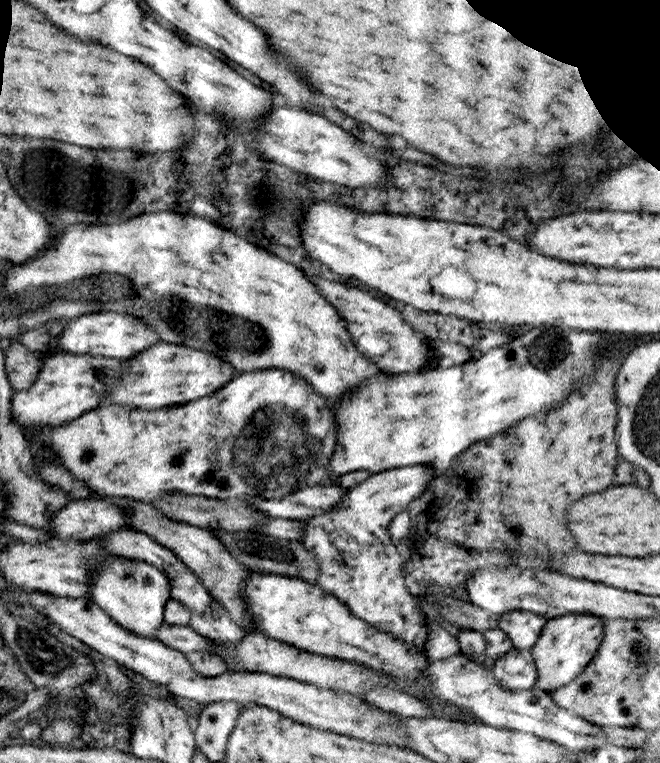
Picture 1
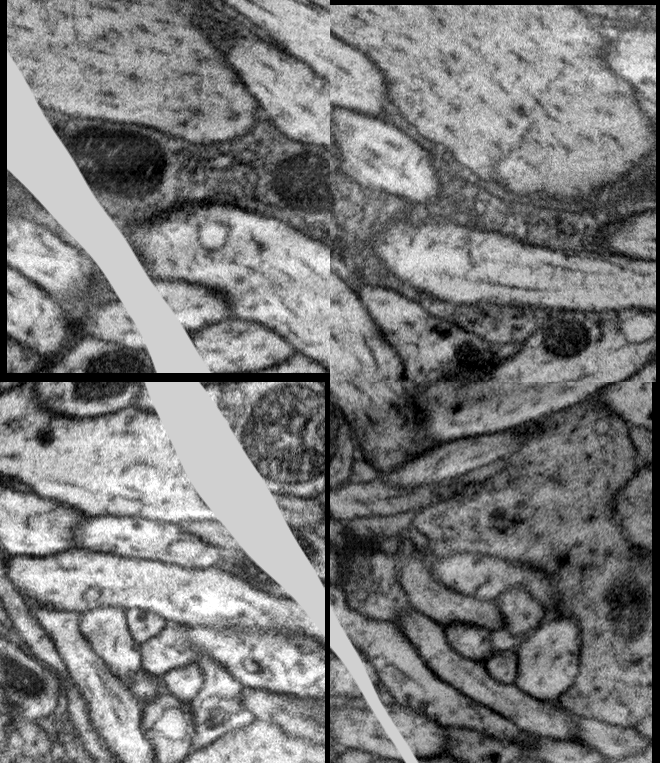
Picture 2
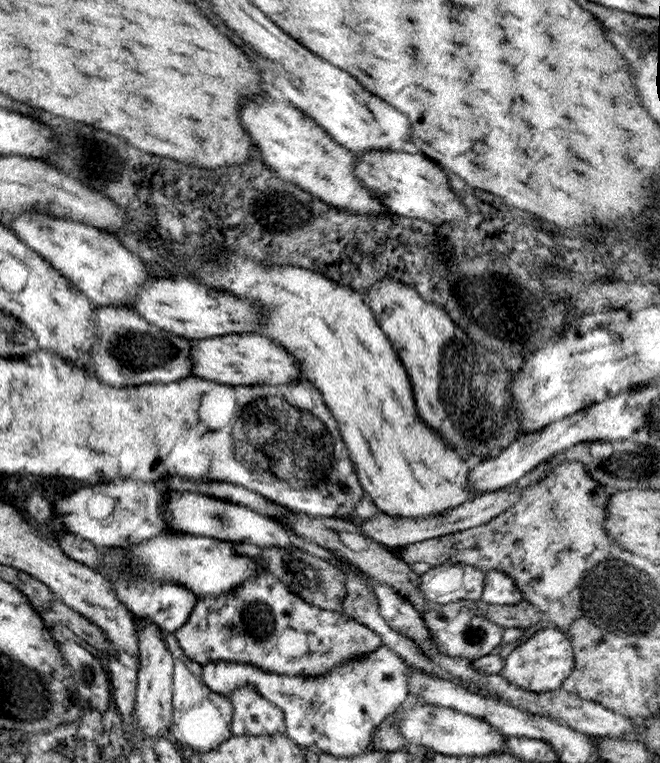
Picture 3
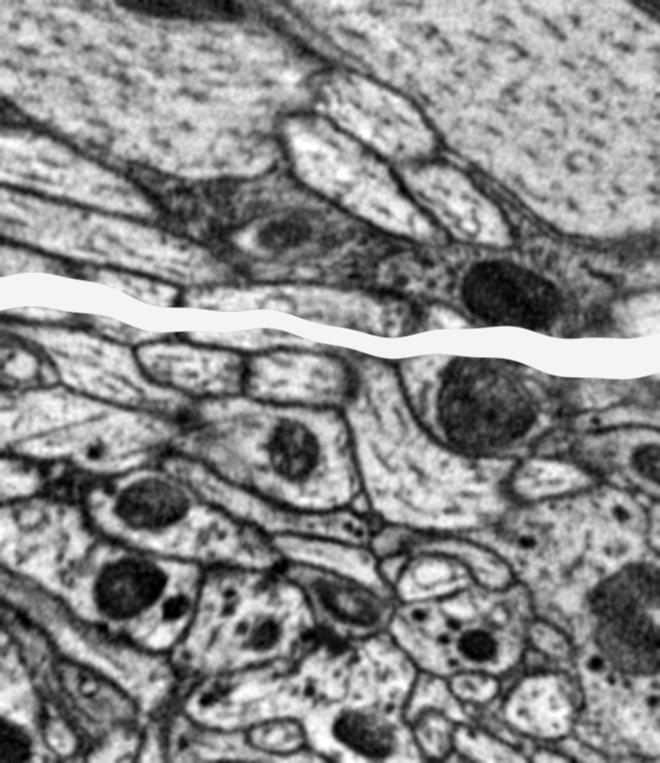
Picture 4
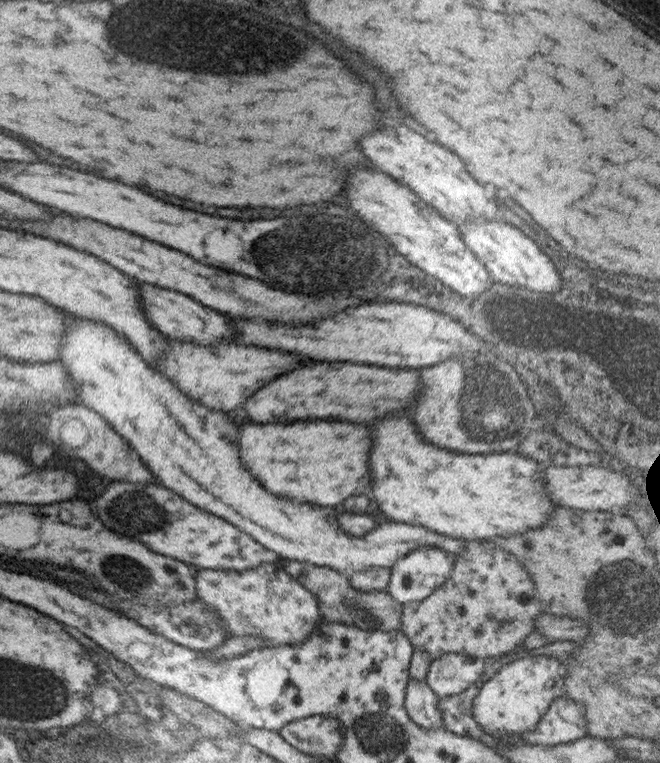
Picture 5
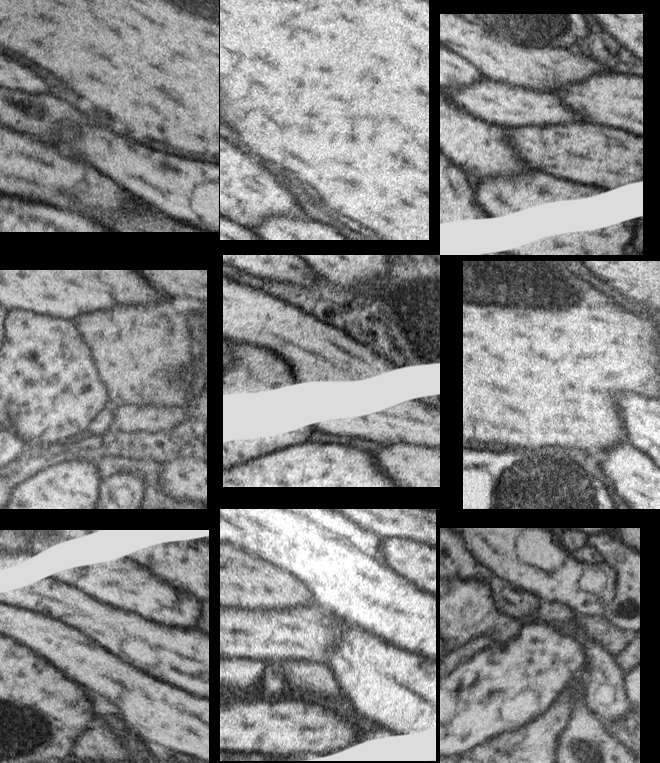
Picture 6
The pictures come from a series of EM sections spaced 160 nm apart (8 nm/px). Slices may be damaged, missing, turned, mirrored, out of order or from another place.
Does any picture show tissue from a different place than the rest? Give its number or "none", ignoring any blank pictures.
none

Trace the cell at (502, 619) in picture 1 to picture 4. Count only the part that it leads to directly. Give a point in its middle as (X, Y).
(489, 570)

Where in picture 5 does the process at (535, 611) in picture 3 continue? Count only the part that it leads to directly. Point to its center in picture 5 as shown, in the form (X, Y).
(555, 628)

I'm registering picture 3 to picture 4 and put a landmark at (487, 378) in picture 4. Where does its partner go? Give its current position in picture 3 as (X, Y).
(493, 374)

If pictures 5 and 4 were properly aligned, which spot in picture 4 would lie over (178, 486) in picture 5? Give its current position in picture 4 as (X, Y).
(210, 471)

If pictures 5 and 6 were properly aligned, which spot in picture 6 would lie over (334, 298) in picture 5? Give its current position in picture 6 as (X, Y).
(526, 44)

